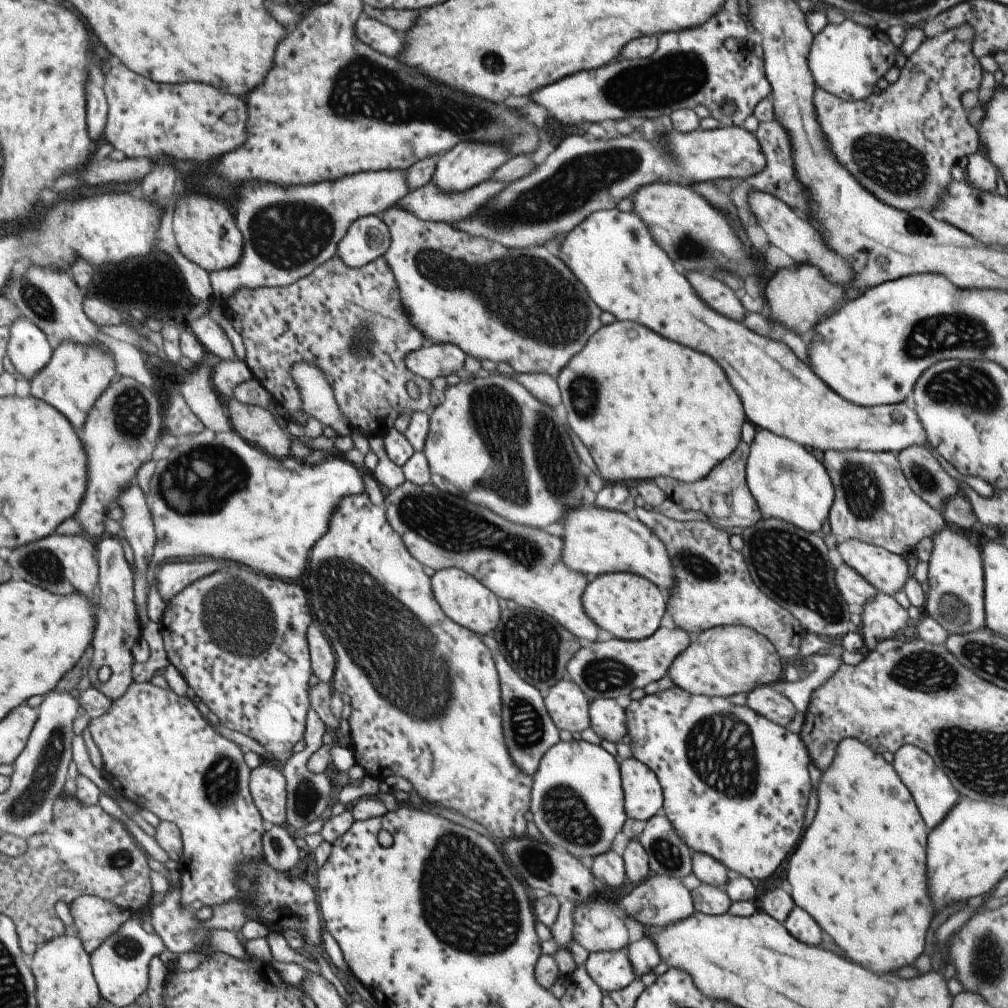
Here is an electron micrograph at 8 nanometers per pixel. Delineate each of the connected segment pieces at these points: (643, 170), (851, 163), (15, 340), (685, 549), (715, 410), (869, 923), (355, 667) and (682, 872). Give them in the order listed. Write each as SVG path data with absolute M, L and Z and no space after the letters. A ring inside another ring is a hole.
M717 127L704 131L697 128L688 133L671 130L665 132L664 142L660 146L637 138L635 134L620 135L618 138L591 140L587 142L583 136L571 135L563 139L547 158L537 165L528 175L522 176L506 184L501 192L480 208L473 217L464 219L451 226L466 232L468 235L484 238L494 243L523 248L533 244L551 242L557 235L568 233L592 212L616 208L615 205L623 198L629 198L637 188L661 181L674 182L684 187L701 181L713 181L717 178L746 179L753 177L765 168L765 157L757 139L741 127Z
M966 23L940 35L927 37L906 57L895 82L861 100L844 101L822 88L814 88L816 119L829 141L832 153L838 163L845 166L853 178L882 203L902 211L922 208L932 212L940 194L951 181L951 167L957 165L959 158L978 151L976 128L967 121L959 99L966 90L976 92L981 80L982 70L971 50L972 38L972 28Z
M25 318L15 319L8 328L7 358L15 372L29 381L49 362L51 346L44 332Z
M654 505L636 507L632 515L657 535L667 551L674 579L666 596L665 612L676 627L699 634L716 626L743 625L765 636L785 663L793 660L807 632L789 611L757 588L742 554L729 545L730 534L725 528L717 530L707 521L674 521Z
M635 322L601 325L585 348L573 355L573 360L555 377L567 412L567 424L589 450L604 484L657 477L692 483L705 478L741 440L740 428L746 416L723 369L706 354L659 338Z
M844 738L836 744L832 761L820 774L816 795L817 812L815 812L813 824L811 824L811 828L802 831L797 848L787 858L785 880L791 886L790 897L793 899L794 906L802 908L811 916L821 926L821 930L827 932L833 938L833 942L849 956L849 960L861 964L863 968L869 968L871 972L891 972L895 968L911 964L925 948L925 932L929 928L933 912L931 912L931 904L929 904L929 898L927 898L927 892L925 892L927 890L925 888L925 836L928 835L928 830L925 832L924 820L921 818L908 788L905 788L905 785L893 770L892 764L885 762L880 754L873 752L872 748L856 738Z
M365 491L344 496L339 500L333 509L333 514L329 516L327 532L313 543L311 552L307 556L307 578L303 580L305 582L303 586L309 592L309 604L313 608L313 614L319 620L321 630L334 650L336 659L332 680L329 682L330 686L337 692L345 692L350 698L351 712L347 721L350 726L349 746L355 752L354 762L365 769L366 775L373 776L379 783L388 776L405 778L411 783L419 797L425 798L427 802L434 805L439 804L443 808L463 814L465 818L481 824L487 832L491 832L499 840L520 837L525 834L525 812L529 806L532 780L531 777L525 776L515 768L504 746L495 664L491 660L489 650L481 642L480 635L459 626L445 616L433 596L430 578L423 573L421 566L422 564L419 564L410 552L407 552L401 537L389 526L382 506L373 505Z
M660 811L645 822L637 840L648 856L648 867L656 875L669 875L679 880L692 871L692 851L675 834L671 823Z

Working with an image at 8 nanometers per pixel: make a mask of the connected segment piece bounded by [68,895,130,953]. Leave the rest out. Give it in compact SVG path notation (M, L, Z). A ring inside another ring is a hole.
M91 895L78 896L68 908L75 936L86 953L93 952L106 936L130 918L130 912Z

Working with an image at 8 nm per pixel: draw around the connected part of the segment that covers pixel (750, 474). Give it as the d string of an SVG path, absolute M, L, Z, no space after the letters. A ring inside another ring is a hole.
M757 428L752 442L748 444L744 469L749 492L763 519L779 519L808 533L819 532L825 518L828 518L834 490L824 465L817 461L810 452L805 451L802 445L788 438L777 436L768 430Z

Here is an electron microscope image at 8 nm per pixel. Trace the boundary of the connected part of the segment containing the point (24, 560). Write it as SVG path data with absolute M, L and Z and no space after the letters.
M51 534L37 542L15 548L7 556L11 566L11 576L17 580L27 580L32 585L41 586L53 594L67 595L80 592L90 599L95 598L98 582L98 564L95 547L83 534Z

